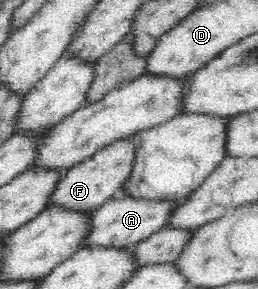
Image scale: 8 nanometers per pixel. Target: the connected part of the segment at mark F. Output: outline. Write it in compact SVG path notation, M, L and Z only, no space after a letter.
M120 139L99 149L94 155L73 165L55 181L52 191L48 194L45 209L63 209L64 212L93 212L105 201L116 197L124 180L128 177L133 164L133 151L136 139Z

